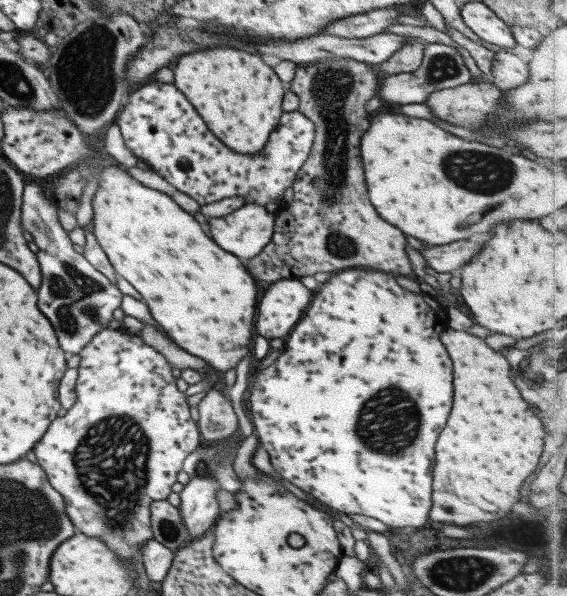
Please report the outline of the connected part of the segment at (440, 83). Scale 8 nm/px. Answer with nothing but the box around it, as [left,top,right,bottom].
[377,43,471,107]

